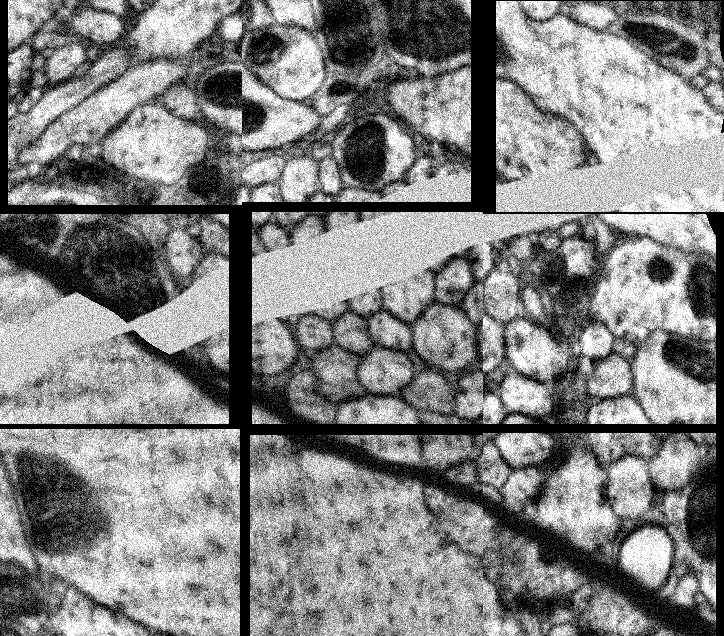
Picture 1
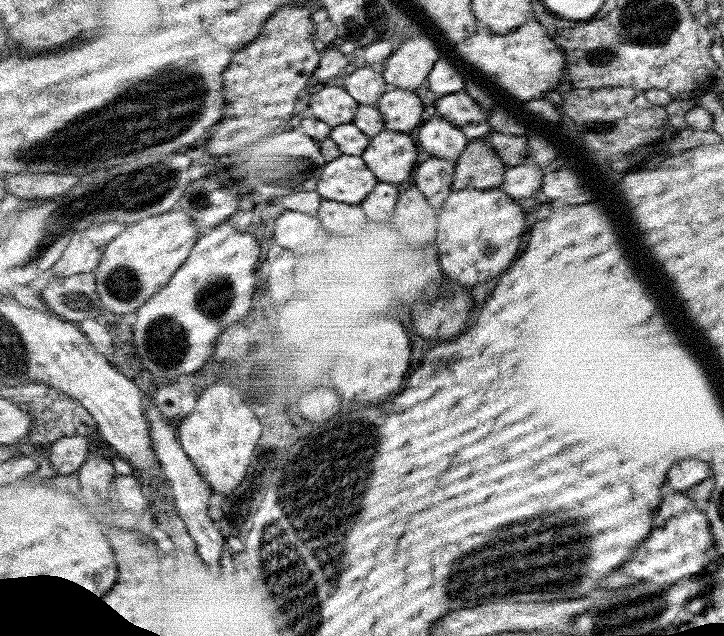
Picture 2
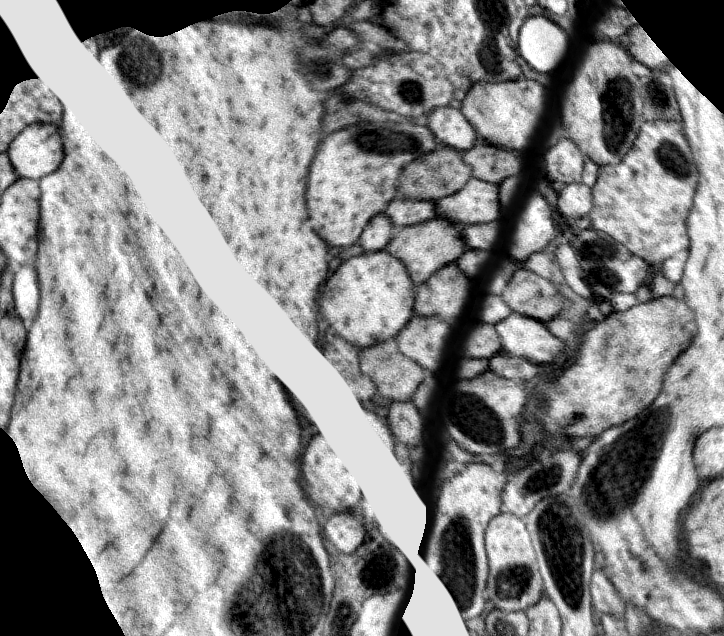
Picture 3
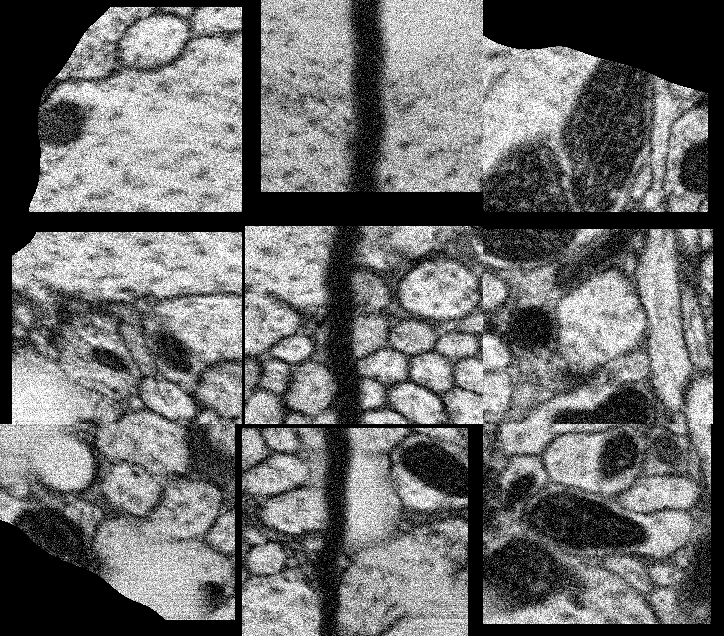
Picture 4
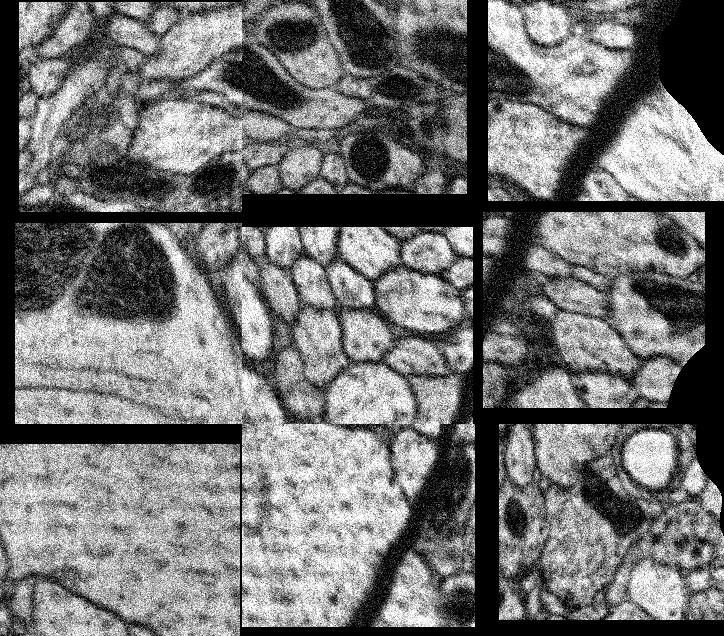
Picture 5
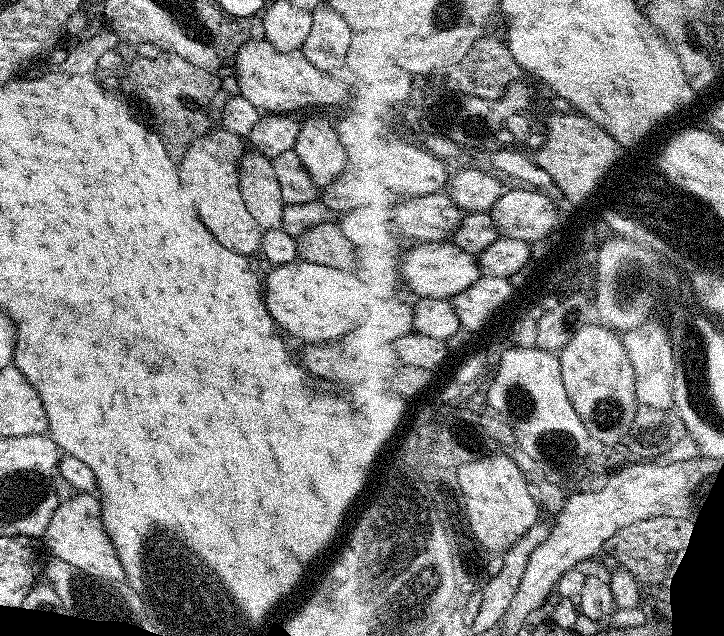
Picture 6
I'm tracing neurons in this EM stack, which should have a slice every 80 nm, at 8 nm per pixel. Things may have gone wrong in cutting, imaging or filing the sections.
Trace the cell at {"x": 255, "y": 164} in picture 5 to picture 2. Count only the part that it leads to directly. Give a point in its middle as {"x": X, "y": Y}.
{"x": 282, "y": 265}

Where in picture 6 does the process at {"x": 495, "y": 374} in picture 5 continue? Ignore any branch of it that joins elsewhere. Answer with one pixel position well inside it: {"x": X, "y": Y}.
{"x": 273, "y": 135}

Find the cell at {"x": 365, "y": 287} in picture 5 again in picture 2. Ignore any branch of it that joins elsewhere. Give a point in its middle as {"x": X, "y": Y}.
{"x": 380, "y": 205}

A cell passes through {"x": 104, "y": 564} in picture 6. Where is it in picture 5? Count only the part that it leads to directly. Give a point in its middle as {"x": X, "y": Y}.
{"x": 61, "y": 618}

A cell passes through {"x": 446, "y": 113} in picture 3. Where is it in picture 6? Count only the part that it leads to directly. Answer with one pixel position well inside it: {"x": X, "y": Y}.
{"x": 239, "y": 115}

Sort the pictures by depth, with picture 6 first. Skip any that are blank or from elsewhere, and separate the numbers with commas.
6, 2, 1, 4, 3, 5

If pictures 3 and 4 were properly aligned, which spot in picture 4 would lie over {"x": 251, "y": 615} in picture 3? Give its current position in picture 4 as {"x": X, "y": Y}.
{"x": 533, "y": 178}

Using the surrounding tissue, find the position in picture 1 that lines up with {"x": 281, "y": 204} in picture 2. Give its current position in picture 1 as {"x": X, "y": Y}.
{"x": 321, "y": 155}

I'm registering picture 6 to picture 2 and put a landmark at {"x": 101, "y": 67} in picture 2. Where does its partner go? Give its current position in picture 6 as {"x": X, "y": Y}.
{"x": 686, "y": 151}

